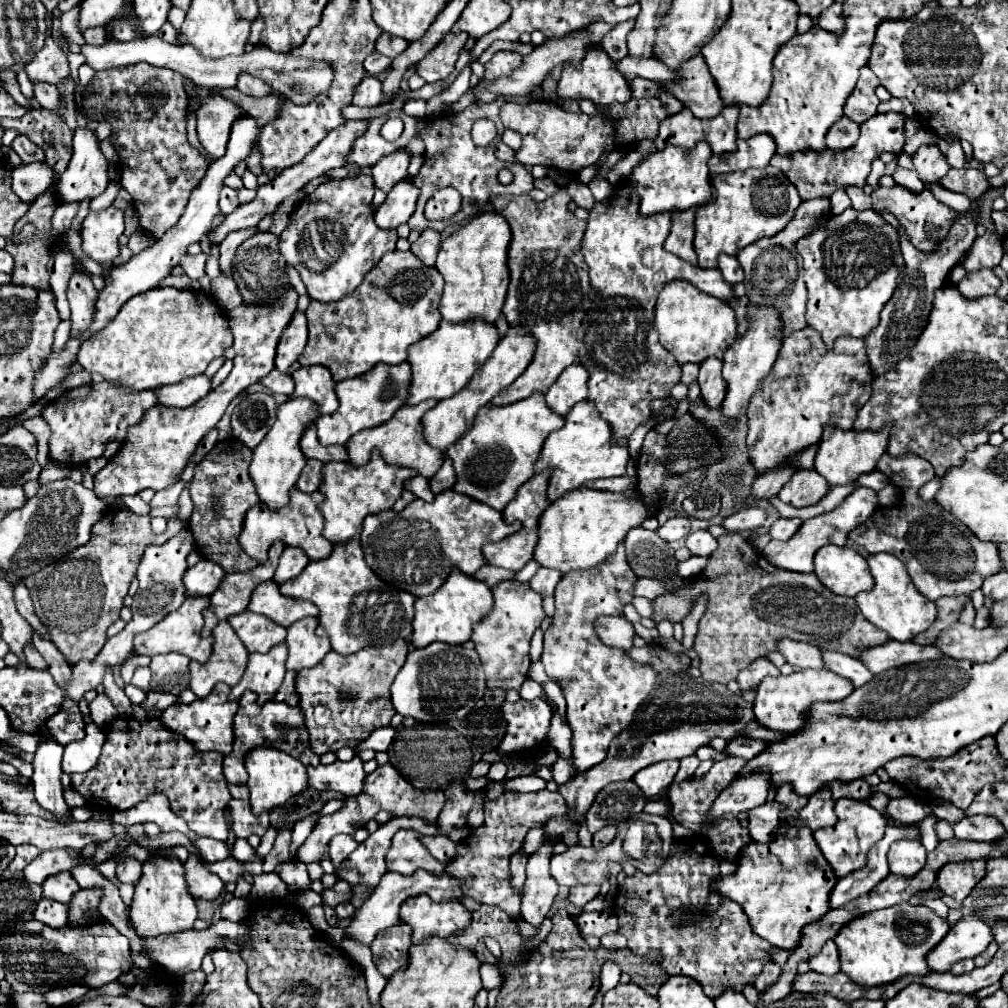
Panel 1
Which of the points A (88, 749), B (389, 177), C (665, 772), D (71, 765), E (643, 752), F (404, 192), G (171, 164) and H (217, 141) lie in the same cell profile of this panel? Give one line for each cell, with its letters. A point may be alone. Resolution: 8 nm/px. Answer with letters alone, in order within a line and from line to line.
A D
B
C
E
F
G
H

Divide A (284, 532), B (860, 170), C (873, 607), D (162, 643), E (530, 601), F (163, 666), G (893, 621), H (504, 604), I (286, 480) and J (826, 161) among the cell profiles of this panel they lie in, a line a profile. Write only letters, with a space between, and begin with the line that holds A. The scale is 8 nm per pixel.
A
B J
C G
D
E H
F
I

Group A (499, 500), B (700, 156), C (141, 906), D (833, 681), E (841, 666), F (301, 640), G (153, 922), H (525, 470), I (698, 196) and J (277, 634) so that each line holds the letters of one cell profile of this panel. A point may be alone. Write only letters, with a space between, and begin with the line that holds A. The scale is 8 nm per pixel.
A H
B I
C G
D
E
F
J

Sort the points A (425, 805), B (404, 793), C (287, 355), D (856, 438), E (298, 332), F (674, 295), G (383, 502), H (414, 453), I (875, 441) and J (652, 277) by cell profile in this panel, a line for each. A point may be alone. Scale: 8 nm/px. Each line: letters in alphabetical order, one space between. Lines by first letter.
A B
C E
D I
F
G
H
J

